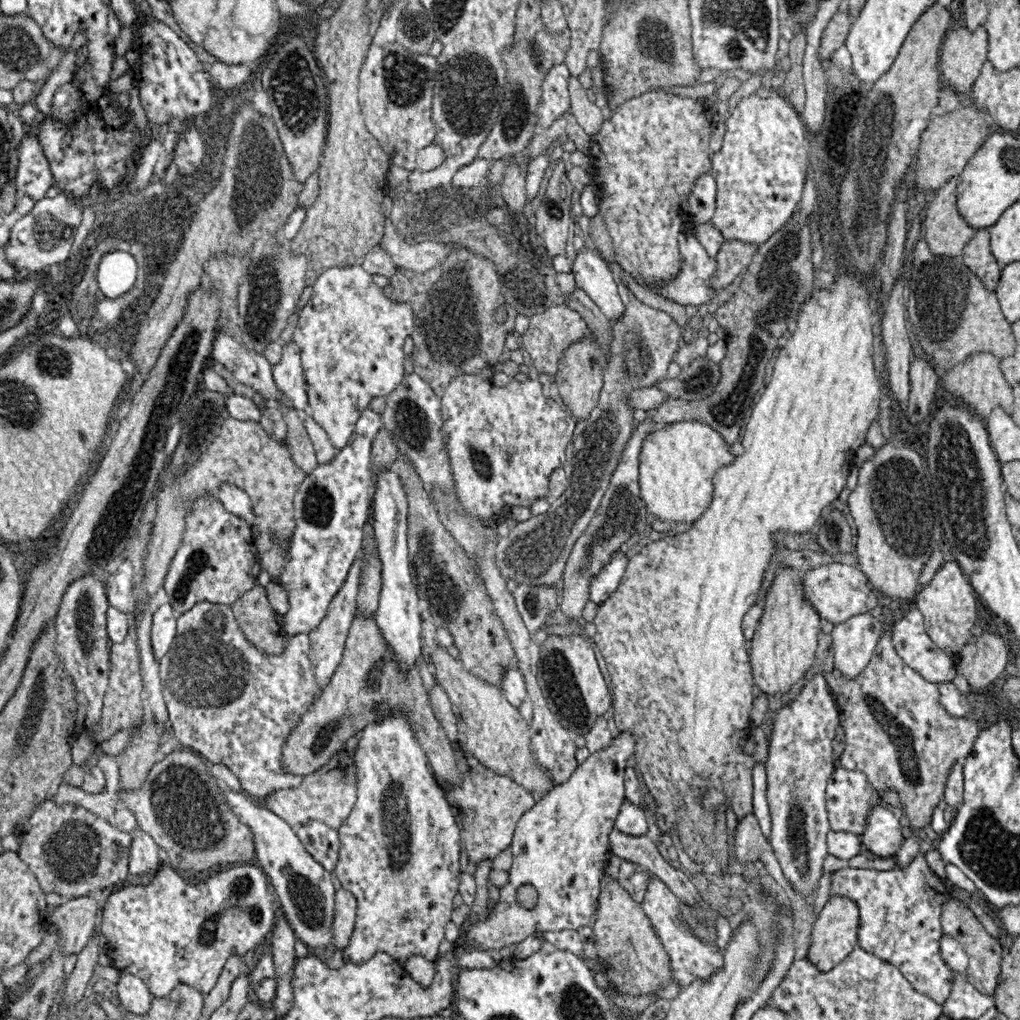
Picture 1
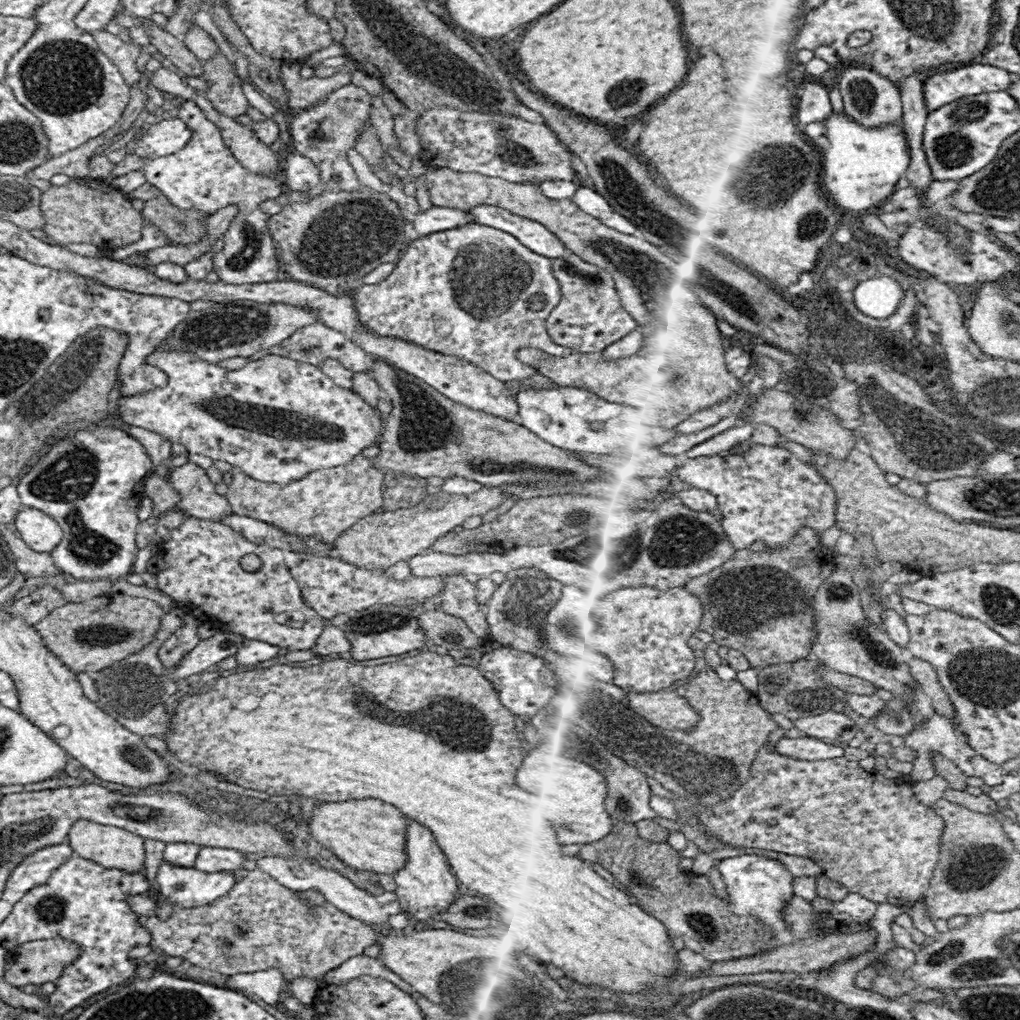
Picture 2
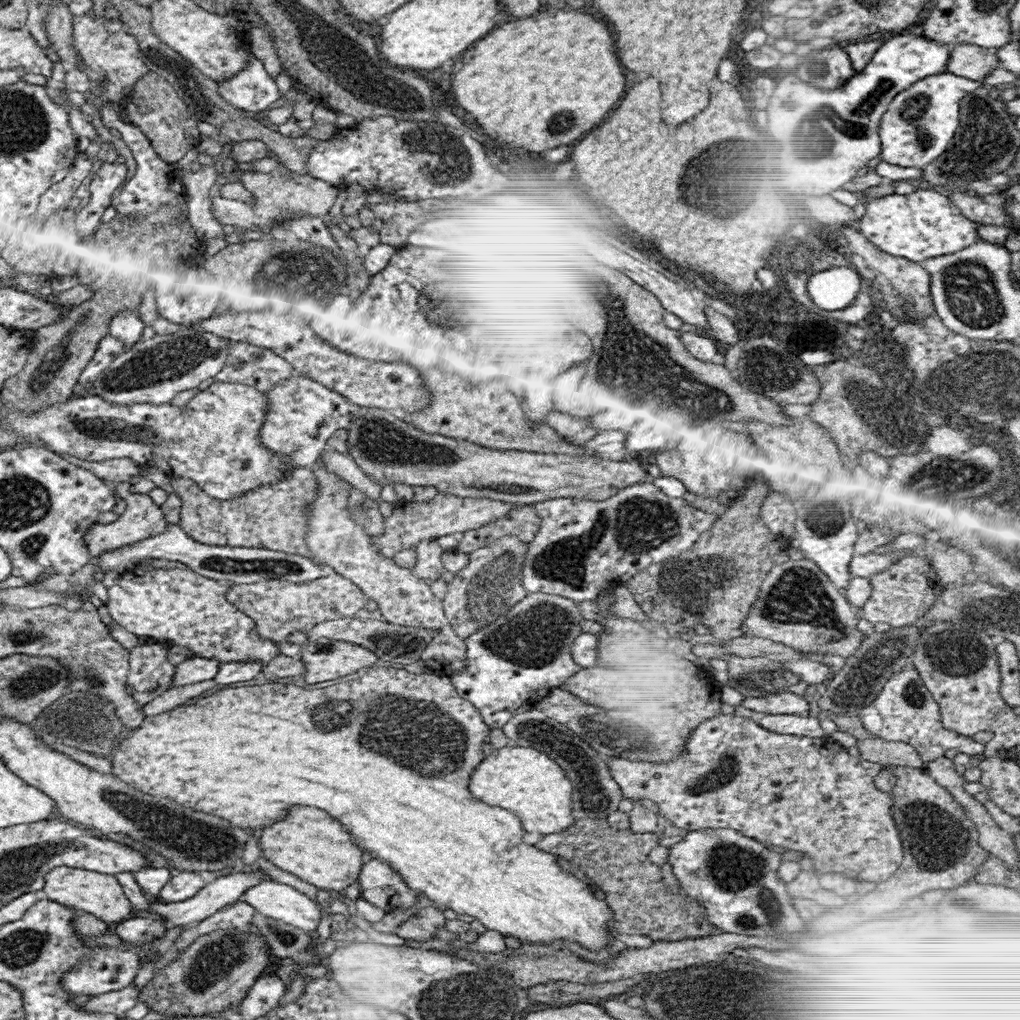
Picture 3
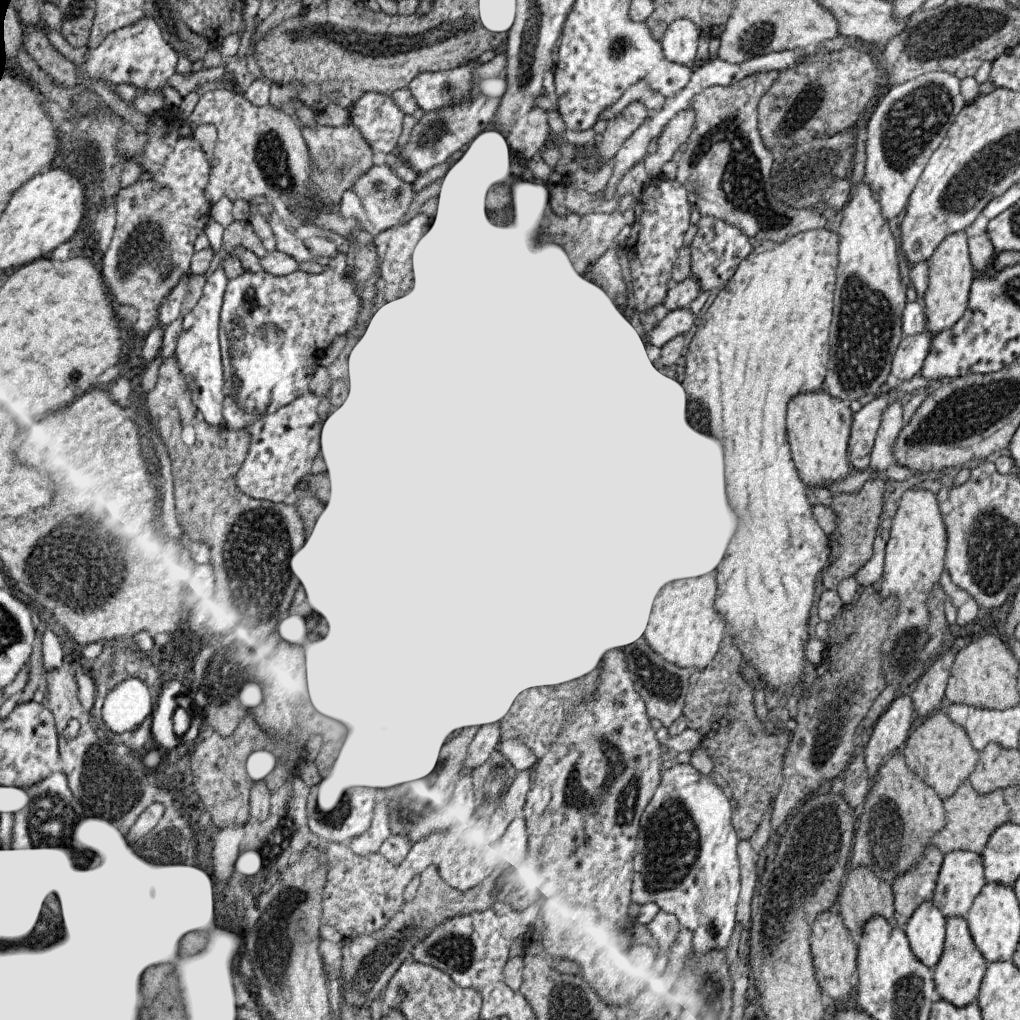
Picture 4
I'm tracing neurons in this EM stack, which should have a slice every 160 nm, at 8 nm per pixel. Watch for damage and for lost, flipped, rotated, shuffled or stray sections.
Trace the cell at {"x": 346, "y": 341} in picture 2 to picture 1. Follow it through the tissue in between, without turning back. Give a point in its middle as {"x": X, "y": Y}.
{"x": 323, "y": 842}

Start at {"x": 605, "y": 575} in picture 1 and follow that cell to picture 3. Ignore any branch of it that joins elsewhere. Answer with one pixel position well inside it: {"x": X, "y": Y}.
{"x": 511, "y": 664}

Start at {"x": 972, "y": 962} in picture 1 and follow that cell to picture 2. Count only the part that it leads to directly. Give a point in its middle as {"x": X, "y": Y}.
{"x": 31, "y": 963}

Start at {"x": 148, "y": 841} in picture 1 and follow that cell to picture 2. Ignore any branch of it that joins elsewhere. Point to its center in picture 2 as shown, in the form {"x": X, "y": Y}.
{"x": 301, "y": 172}

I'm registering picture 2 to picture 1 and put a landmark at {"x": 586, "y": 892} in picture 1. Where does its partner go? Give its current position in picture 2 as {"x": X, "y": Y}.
{"x": 192, "y": 597}

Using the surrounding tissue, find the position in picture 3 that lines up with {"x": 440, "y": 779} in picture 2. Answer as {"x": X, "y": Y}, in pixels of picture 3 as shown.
{"x": 411, "y": 798}

